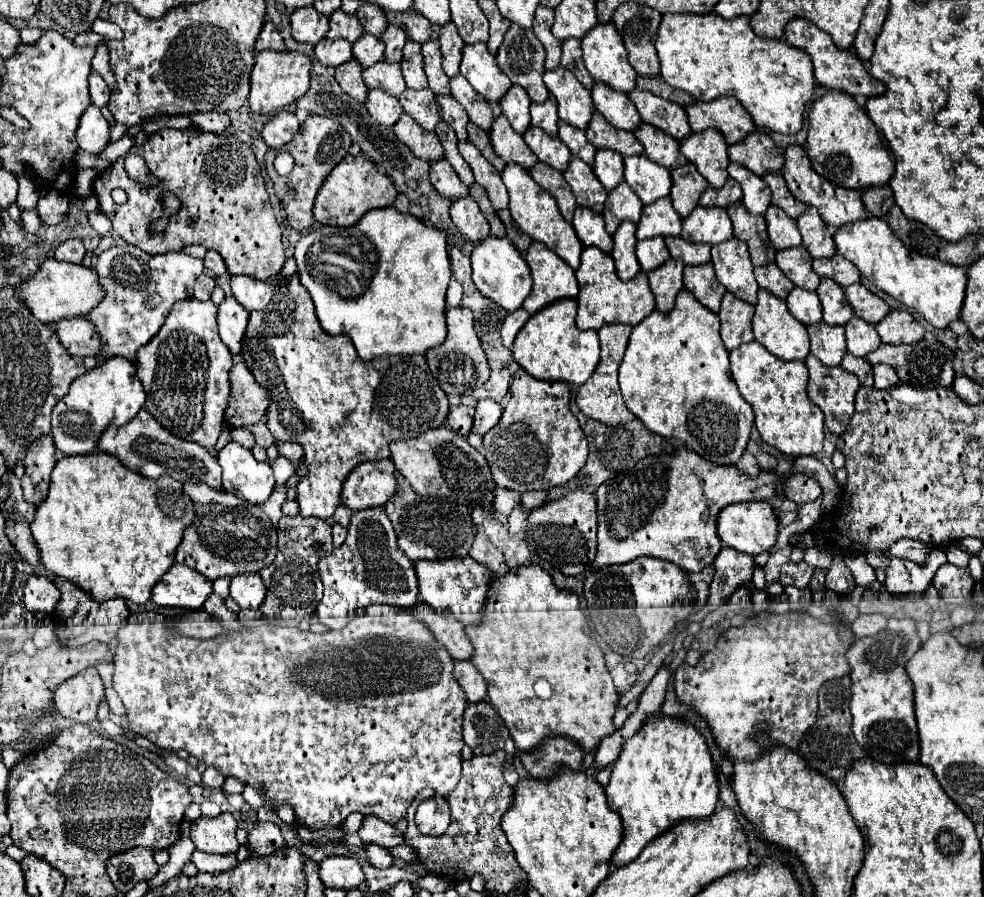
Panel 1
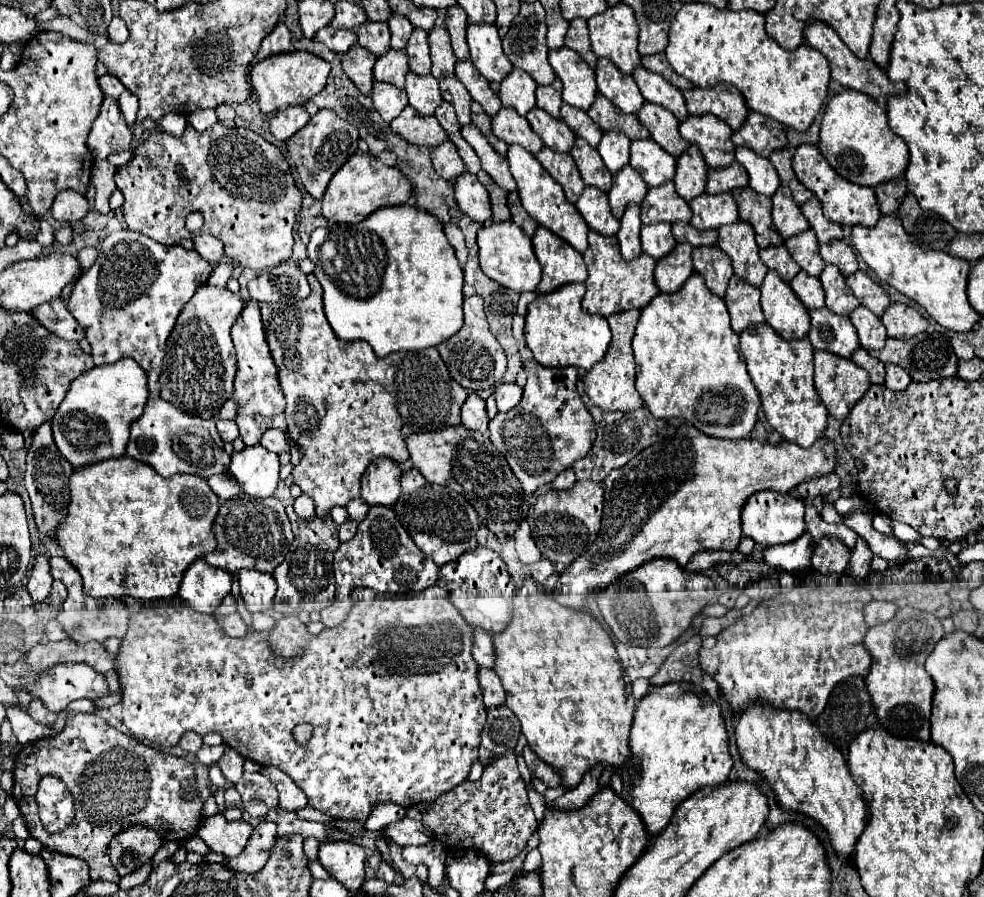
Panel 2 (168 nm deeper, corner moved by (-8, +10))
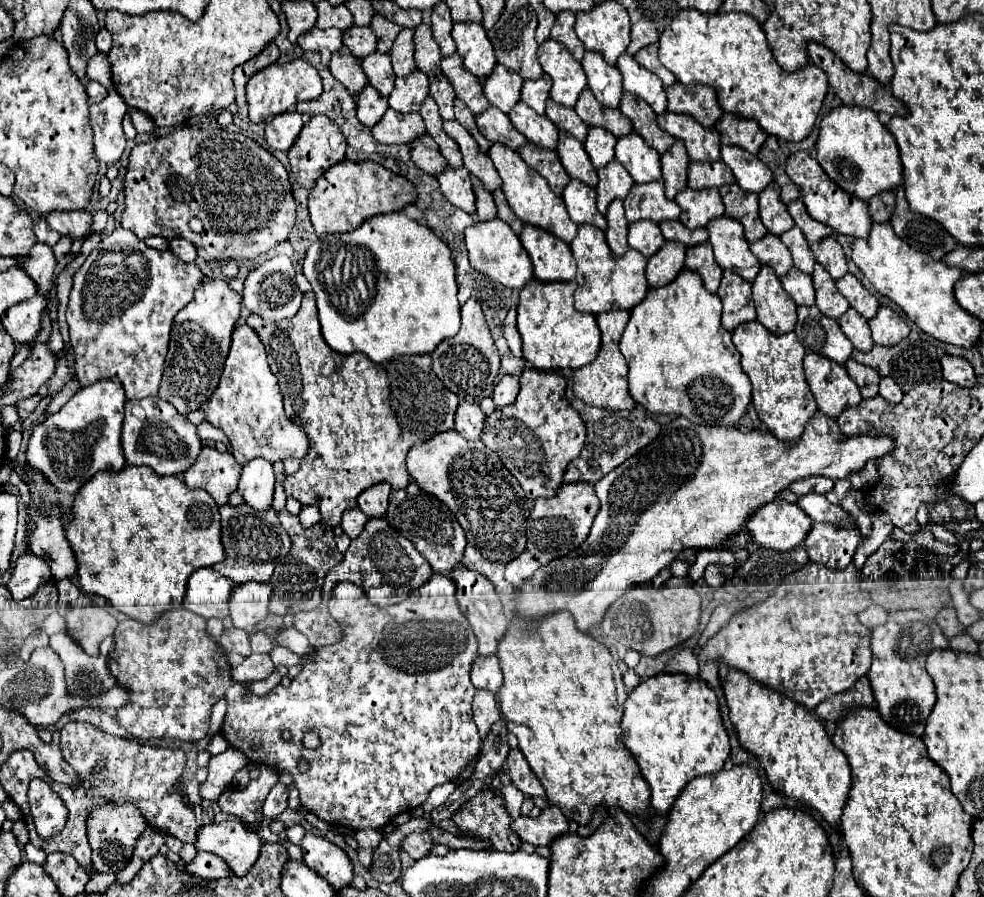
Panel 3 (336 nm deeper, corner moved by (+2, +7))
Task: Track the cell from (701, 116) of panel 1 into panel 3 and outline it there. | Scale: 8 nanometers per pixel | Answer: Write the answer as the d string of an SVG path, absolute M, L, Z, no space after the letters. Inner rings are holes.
M676 81L664 91L668 97L668 111L692 115L704 127L714 127L722 115L722 109L716 101L716 91L708 85L690 87Z

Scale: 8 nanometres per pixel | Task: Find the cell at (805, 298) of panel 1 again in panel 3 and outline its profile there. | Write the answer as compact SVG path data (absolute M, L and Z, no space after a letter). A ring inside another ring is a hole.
M792 267L784 275L782 285L784 285L786 293L796 301L796 305L814 305L814 287L812 287L812 277L810 275Z

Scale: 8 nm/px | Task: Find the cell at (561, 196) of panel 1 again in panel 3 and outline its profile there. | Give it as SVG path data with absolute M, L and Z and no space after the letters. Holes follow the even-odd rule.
M530 141L526 145L522 145L518 149L520 157L534 169L538 171L550 185L550 189L556 193L556 195L562 195L564 187L568 185L570 177L568 173L564 171L556 151L550 151L550 149L544 149L544 147L538 147L538 145L532 145Z

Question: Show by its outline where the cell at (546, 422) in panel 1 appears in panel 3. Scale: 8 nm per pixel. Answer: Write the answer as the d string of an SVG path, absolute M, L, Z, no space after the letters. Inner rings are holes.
M524 369L520 385L520 393L512 405L496 409L486 417L482 441L518 479L530 501L554 497L562 485L568 463L576 459L584 447L586 425L564 395L566 379L562 375Z

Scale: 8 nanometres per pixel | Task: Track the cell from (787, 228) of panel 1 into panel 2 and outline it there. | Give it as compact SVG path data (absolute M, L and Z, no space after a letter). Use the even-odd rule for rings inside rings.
M780 186L776 190L776 194L772 196L774 208L772 208L772 218L774 218L774 226L780 232L780 236L786 240L790 236L796 236L800 232L804 232L808 226L804 214L800 212L798 204L792 200L792 192L786 186Z

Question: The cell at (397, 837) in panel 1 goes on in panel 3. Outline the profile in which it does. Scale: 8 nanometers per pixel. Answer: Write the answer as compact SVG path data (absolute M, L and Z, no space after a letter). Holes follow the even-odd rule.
M412 833L404 839L402 849L406 849L412 859L420 859L420 857L426 857L434 845L436 843L430 837L430 833Z

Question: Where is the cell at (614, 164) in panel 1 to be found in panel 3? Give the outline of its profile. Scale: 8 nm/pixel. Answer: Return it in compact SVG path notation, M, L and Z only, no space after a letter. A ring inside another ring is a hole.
M600 127L588 129L584 149L590 155L590 161L596 169L608 165L614 159L614 145L616 145L616 137L606 129L600 129Z

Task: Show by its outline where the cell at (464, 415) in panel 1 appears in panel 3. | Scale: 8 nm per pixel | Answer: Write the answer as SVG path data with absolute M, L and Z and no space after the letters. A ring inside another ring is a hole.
M464 401L464 403L460 403L460 407L456 411L456 431L462 433L468 441L476 441L476 439L480 439L484 419L486 419L486 415L482 413L480 405Z

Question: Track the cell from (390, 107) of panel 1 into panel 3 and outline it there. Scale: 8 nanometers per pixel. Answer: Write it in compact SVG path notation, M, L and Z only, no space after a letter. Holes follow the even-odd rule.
M366 85L360 91L358 103L356 103L356 117L366 127L374 127L380 121L380 117L386 113L386 109L388 109L386 97L380 97L380 93L376 93L372 85Z

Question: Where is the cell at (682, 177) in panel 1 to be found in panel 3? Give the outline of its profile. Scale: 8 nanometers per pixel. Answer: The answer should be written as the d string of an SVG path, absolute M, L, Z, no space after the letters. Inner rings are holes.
M676 139L676 143L662 153L660 157L662 163L662 181L664 181L664 193L668 199L674 199L678 191L686 187L688 181L688 163L690 157L684 149L684 143Z

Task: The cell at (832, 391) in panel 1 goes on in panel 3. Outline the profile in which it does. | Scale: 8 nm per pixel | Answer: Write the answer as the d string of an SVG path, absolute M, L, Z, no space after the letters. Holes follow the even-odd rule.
M808 353L804 357L804 373L818 411L828 417L838 417L844 409L856 407L862 401L858 385L850 379L846 367L836 361Z

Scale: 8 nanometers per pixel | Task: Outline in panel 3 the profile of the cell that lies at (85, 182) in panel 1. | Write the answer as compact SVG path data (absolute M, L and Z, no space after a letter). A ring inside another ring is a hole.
M108 89L108 97L102 103L90 105L90 127L94 131L94 153L104 165L114 165L126 147L122 131L122 119L128 105L116 89Z

